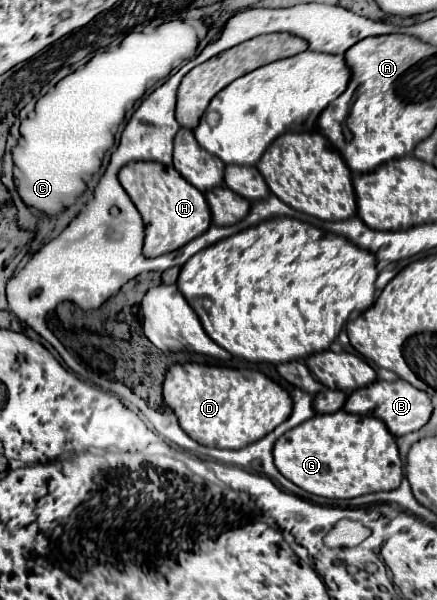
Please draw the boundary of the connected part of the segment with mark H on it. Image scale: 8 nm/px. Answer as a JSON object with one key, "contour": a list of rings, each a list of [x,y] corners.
{"contour":[[[147,161],[127,163],[121,169],[119,183],[141,213],[145,225],[145,257],[159,257],[171,253],[195,239],[197,235],[205,233],[211,225],[211,213],[205,197],[191,183],[187,183],[173,167],[163,167],[161,163]]]}

